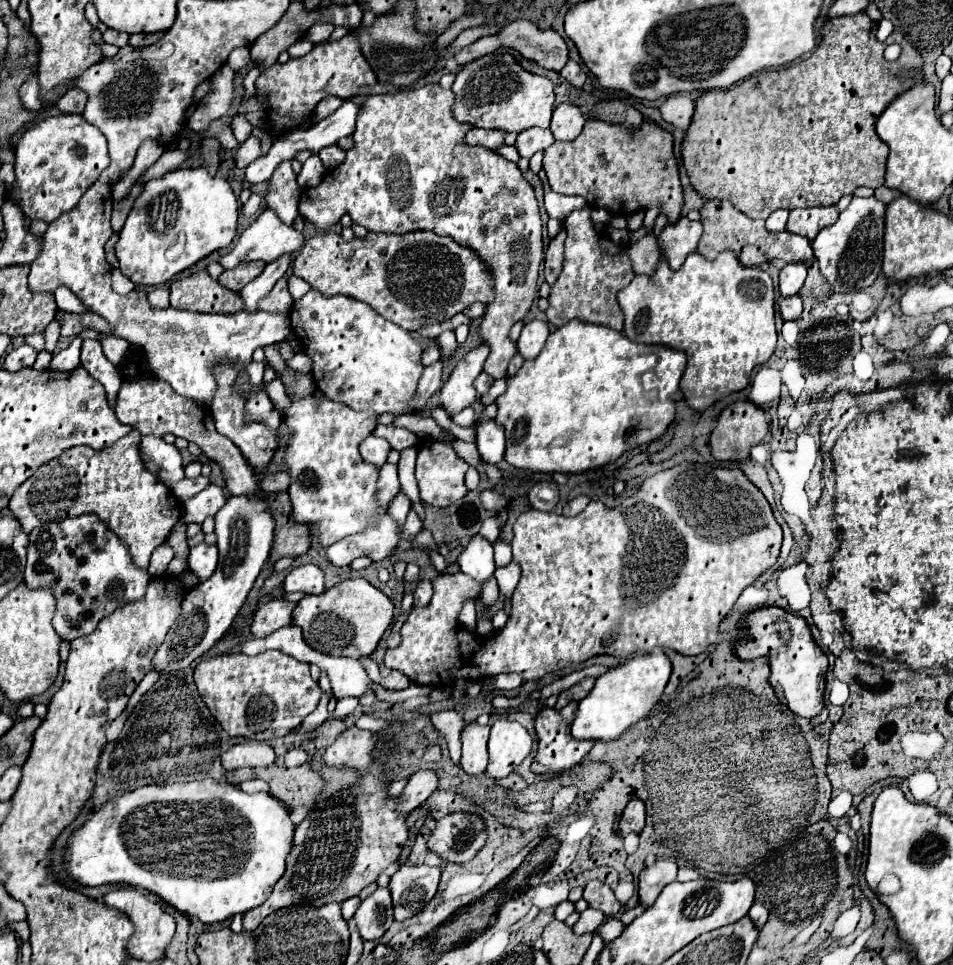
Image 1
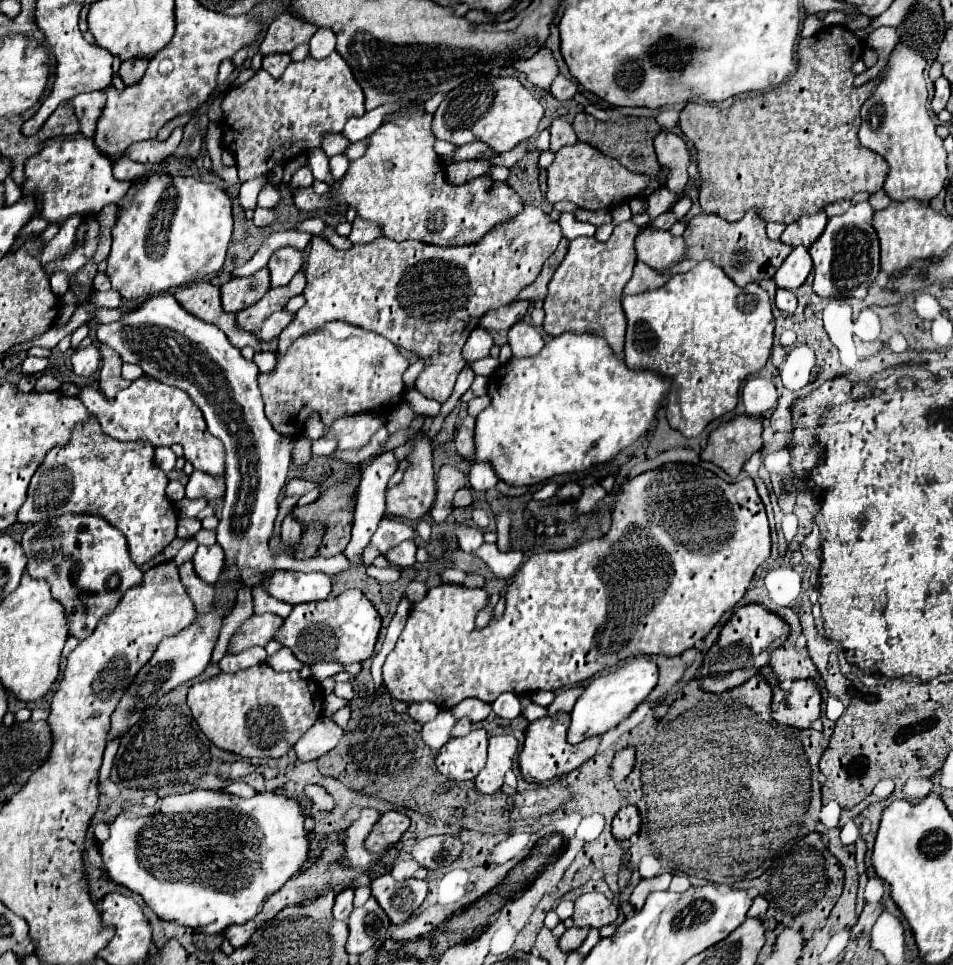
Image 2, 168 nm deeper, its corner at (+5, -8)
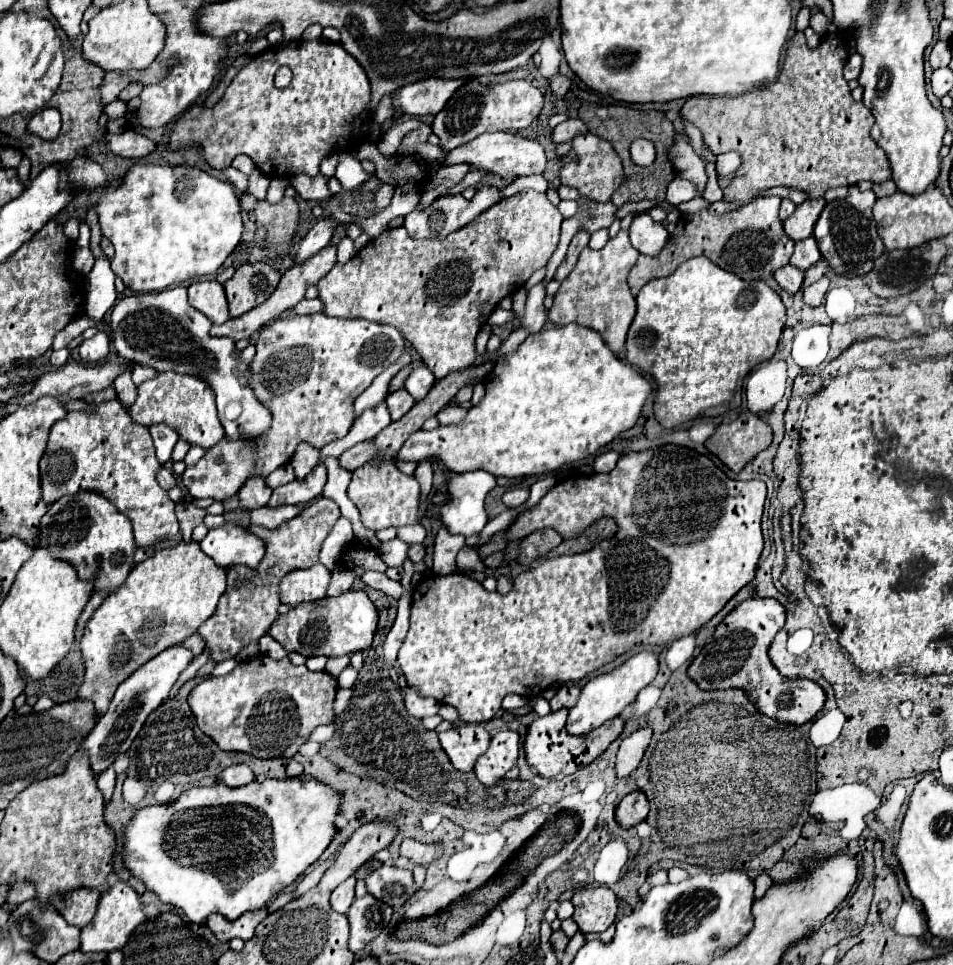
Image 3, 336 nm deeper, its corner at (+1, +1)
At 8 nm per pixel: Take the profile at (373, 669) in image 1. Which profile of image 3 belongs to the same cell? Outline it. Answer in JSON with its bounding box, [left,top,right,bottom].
[327,656,350,676]

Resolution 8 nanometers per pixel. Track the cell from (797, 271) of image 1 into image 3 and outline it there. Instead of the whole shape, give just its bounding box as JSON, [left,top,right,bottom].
[791,236,821,270]

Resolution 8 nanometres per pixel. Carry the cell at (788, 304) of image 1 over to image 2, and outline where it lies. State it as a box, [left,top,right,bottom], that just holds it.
[775,289,797,313]

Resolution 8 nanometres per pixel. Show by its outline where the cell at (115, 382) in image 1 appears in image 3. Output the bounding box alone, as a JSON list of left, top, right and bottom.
[79,332,109,364]

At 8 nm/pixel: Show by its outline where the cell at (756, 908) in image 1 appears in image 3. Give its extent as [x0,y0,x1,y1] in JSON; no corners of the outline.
[755,874,773,900]

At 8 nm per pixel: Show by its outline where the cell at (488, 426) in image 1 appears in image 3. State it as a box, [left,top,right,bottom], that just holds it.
[441,470,495,537]

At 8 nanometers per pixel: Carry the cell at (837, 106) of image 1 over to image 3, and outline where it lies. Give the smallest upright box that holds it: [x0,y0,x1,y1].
[681,32,891,206]

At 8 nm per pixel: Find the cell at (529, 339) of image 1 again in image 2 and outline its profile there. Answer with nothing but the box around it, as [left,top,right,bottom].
[509,321,545,357]

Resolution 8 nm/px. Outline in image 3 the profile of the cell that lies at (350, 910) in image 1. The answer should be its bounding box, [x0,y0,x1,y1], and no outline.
[331,876,355,914]

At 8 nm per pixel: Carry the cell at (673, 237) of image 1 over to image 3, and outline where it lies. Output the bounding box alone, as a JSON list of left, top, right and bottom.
[629,214,667,256]

